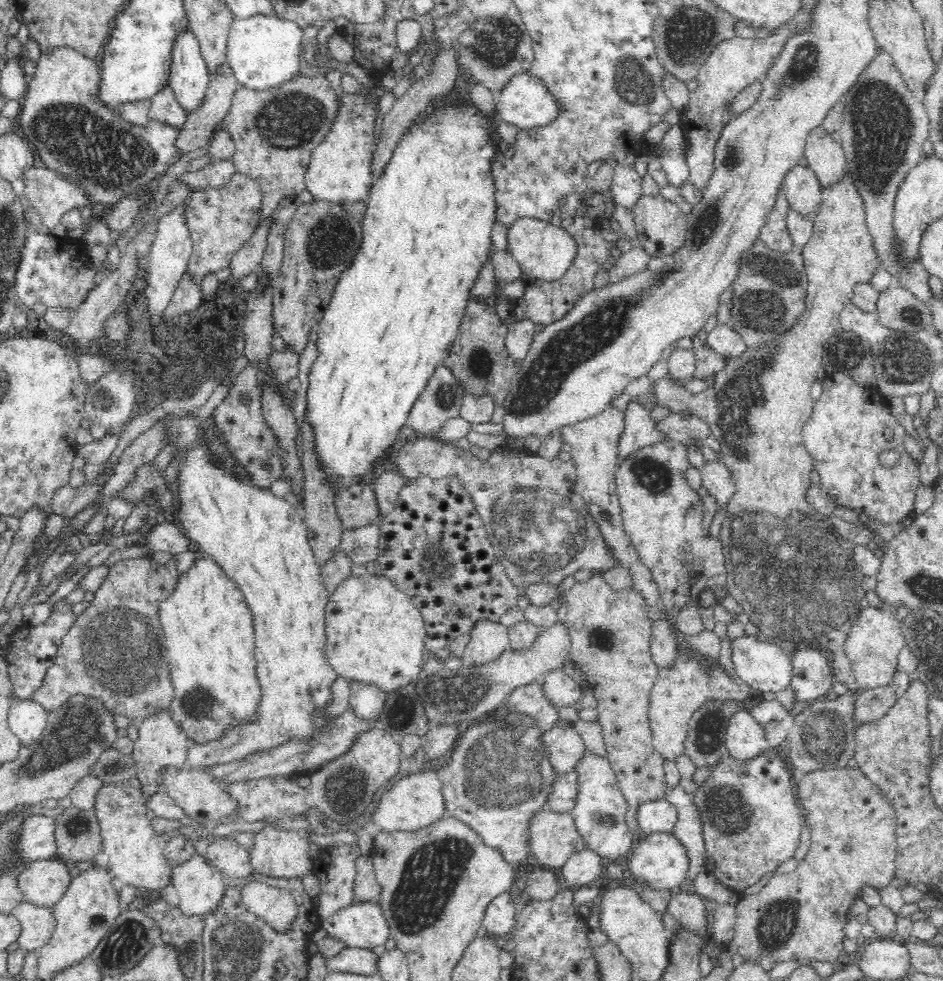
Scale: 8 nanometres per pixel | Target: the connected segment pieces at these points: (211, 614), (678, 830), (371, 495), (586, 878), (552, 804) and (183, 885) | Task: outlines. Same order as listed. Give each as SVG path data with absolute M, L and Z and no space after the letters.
M196 554L193 563L178 574L173 589L159 602L158 610L174 683L170 707L188 738L193 741L218 738L229 723L252 718L260 700L261 688L255 673L253 614L238 583L214 557L204 558Z
M680 787L667 788L664 798L677 810L677 819L672 834L680 840L680 845L686 850L690 862L688 878L693 880L707 869L705 843L702 837L703 825L697 808L693 805L692 794Z
M363 481L362 484L341 489L335 496L335 506L346 529L378 525L381 520L374 486L369 482Z
M591 849L576 852L558 870L563 887L572 891L595 883L600 884L605 875L603 858Z
M575 770L555 774L546 792L544 809L570 812L575 805L576 781L577 772Z
M195 852L171 870L170 885L176 889L183 914L203 917L220 904L228 879L202 854Z

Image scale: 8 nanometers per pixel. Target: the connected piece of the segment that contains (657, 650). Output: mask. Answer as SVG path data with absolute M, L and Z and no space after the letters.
M664 617L651 619L652 658L660 667L667 667L674 662L678 650L678 637L673 623Z

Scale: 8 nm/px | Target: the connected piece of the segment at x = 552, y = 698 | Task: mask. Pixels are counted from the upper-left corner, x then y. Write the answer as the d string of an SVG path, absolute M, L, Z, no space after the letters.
M552 669L540 679L541 689L548 702L557 708L577 705L581 696L582 682L562 669Z

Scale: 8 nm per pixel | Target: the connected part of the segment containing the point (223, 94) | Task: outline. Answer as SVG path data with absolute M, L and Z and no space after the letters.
M227 60L222 61L213 70L213 73L209 75L209 81L200 104L188 113L187 120L182 126L180 136L178 140L176 140L176 145L184 150L184 154L188 154L190 151L196 152L198 148L204 148L204 146L210 142L210 137L214 134L216 124L222 122L224 117L228 114L234 93L238 90L239 86L238 79L234 76L234 71L232 71L232 67L230 67L230 63L228 63Z

